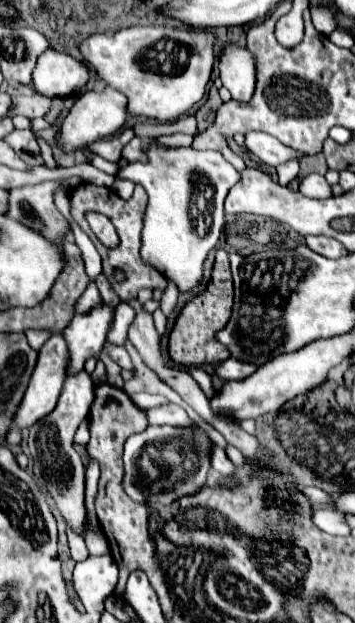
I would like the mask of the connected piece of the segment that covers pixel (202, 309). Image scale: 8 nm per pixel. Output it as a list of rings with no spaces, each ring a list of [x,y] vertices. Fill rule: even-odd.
[[[224,249],[216,251],[216,263],[214,263],[214,271],[212,271],[212,279],[206,287],[204,293],[200,293],[198,297],[194,297],[178,315],[176,325],[170,333],[170,357],[174,363],[178,365],[202,365],[202,363],[220,363],[224,359],[228,359],[228,349],[224,349],[224,345],[220,345],[214,339],[214,331],[222,329],[228,319],[230,319],[230,311],[232,311],[232,297],[234,297],[234,289],[232,289],[232,275],[230,275],[230,261],[228,261],[228,253]]]

